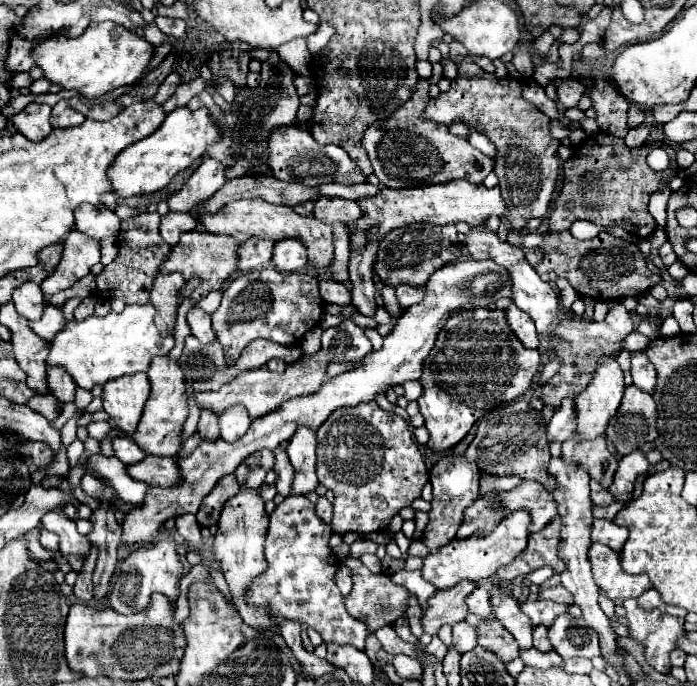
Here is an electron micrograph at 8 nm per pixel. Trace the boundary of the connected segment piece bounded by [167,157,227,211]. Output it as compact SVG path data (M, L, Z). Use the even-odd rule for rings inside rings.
M205 157L205 161L201 161L201 165L193 171L183 189L167 199L169 209L189 211L197 201L209 199L217 189L221 189L221 185L225 185L225 181L225 165L221 165L221 161Z

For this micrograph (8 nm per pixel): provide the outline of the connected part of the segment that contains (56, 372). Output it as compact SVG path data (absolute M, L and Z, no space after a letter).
M47 365L47 383L49 383L51 393L61 403L73 401L73 397L75 397L75 381L65 373L65 369L61 369L61 365L57 365L57 367Z

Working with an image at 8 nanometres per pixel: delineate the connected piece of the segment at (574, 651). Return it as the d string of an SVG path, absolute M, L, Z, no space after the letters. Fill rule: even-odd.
M561 615L549 627L549 641L553 649L563 657L587 657L593 659L601 655L597 633L585 623L585 619L575 619L571 615Z

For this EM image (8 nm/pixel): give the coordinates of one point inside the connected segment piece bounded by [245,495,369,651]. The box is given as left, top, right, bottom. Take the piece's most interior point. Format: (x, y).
(299, 585)

